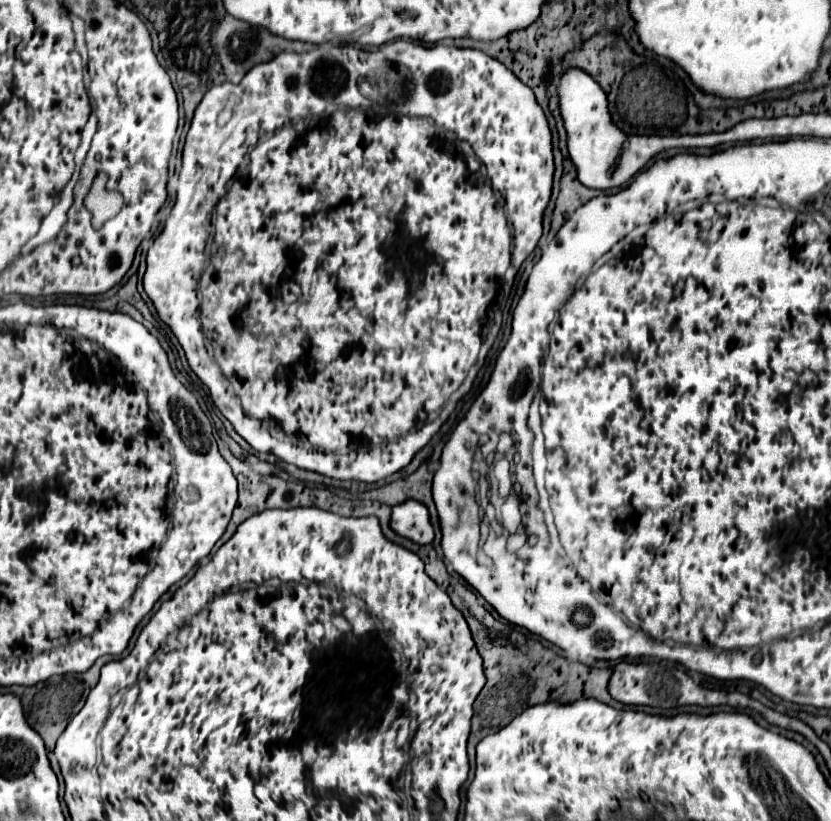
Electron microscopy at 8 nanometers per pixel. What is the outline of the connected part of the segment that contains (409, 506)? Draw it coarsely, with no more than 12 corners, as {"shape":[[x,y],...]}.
{"shape":[[418,500],[392,508],[390,526],[418,544],[434,540],[428,508]]}

